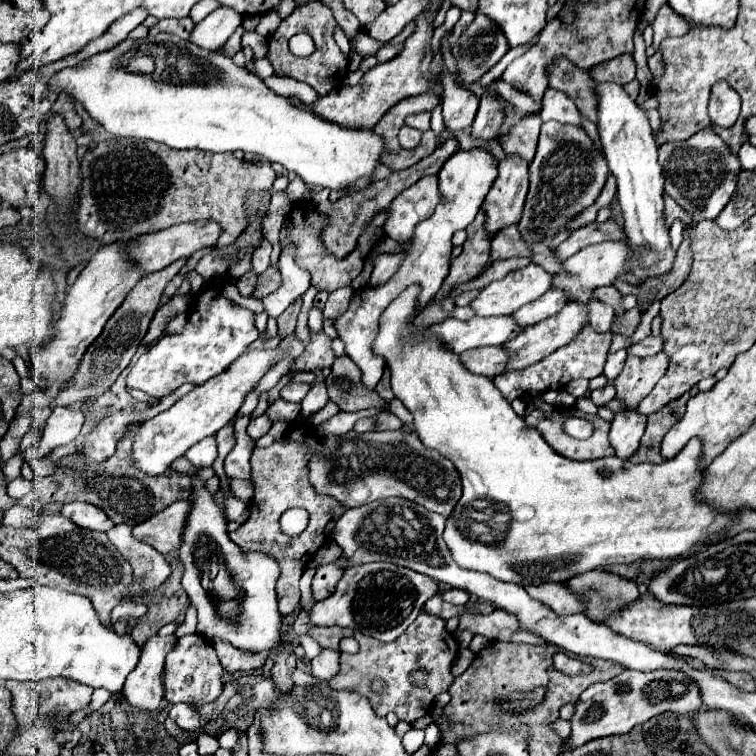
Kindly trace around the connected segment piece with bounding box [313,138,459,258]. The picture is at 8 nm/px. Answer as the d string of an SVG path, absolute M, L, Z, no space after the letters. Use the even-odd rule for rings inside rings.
M449 138L445 144L441 144L433 154L429 154L427 158L423 158L419 164L413 164L413 166L401 170L401 172L393 172L393 174L389 174L387 178L383 178L383 180L379 180L379 182L373 182L373 184L367 186L365 190L353 192L353 194L349 194L349 196L343 196L343 198L337 200L337 202L331 202L331 200L329 200L329 190L319 190L319 192L315 192L315 194L313 194L313 202L315 202L317 210L319 210L321 214L329 214L329 220L331 220L331 222L325 226L323 236L321 236L325 248L327 248L333 256L337 256L337 258L345 258L349 252L353 252L353 248L357 246L357 238L359 238L361 232L367 228L369 220L371 220L375 214L379 214L381 210L389 208L389 204L393 202L393 198L395 198L401 190L409 188L411 184L415 184L415 182L417 182L419 178L423 178L425 174L437 174L437 172L441 170L441 166L447 162L447 158L453 156L453 152L457 152L457 148L459 148L459 142L455 142L455 138Z

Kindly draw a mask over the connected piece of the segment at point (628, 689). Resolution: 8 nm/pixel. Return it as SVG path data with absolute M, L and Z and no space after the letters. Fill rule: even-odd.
M625 670L607 682L597 682L597 684L589 686L579 696L579 700L575 704L575 712L569 720L571 734L567 740L563 740L561 752L579 748L595 738L625 734L633 726L643 724L649 718L663 714L663 712L693 714L697 710L701 710L701 696L697 692L697 686L693 684L693 680L687 680L687 676L681 676L681 672Z

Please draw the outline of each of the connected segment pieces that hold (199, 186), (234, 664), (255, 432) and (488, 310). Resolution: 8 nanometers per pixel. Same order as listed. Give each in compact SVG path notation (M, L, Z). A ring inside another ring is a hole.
M105 140L91 152L87 152L81 160L83 184L81 184L81 200L79 200L79 232L83 236L95 238L103 244L125 242L137 238L141 234L157 232L181 222L197 222L197 220L213 220L221 226L221 248L231 246L237 236L247 226L247 208L245 208L245 194L249 190L269 190L275 182L273 168L263 162L257 166L255 162L237 160L233 154L209 154L201 150L175 150L165 144L157 144L153 140Z
M221 638L213 640L213 648L217 650L223 668L231 674L259 670L259 668L263 668L263 664L269 658L269 652L257 652L257 654L255 652L245 652L245 650L239 650L231 642L221 640Z
M261 414L261 416L257 416L257 418L251 418L251 422L249 422L249 426L247 426L247 434L249 434L253 440L257 440L257 438L265 436L265 434L269 432L269 428L271 428L271 420L267 418L267 414Z
M539 264L509 272L503 280L491 282L471 302L477 316L509 316L521 306L537 300L551 288L551 276Z

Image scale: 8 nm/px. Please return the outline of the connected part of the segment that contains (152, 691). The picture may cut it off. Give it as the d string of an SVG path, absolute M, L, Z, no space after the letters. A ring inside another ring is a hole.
M153 636L147 640L141 652L137 668L127 676L123 686L125 700L141 710L155 710L163 698L163 664L167 652L173 648L177 638Z

